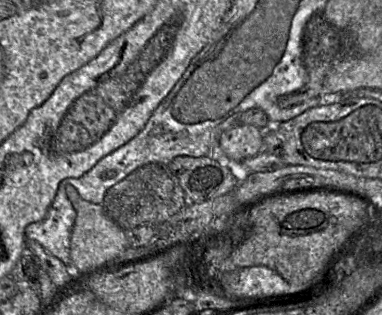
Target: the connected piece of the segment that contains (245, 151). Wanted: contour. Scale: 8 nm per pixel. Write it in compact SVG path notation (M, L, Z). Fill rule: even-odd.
M240 124L220 133L220 149L231 160L241 162L262 152L263 132L254 125Z

